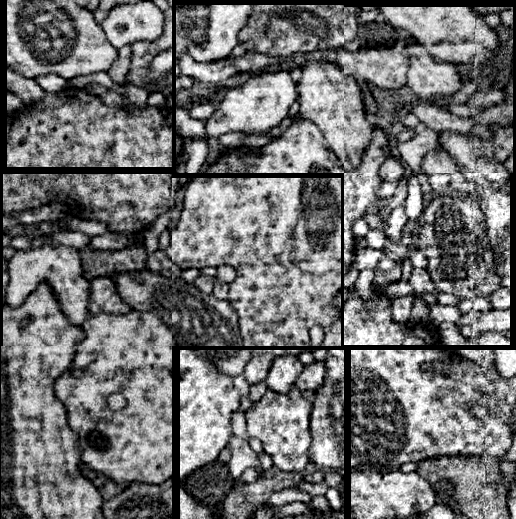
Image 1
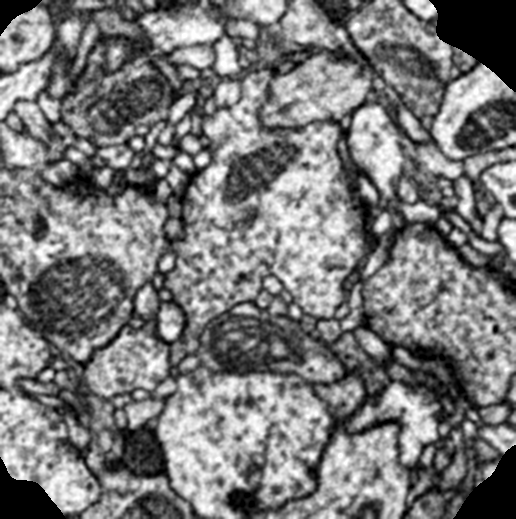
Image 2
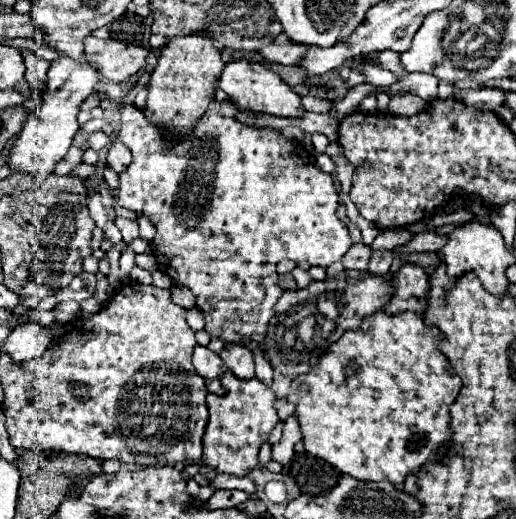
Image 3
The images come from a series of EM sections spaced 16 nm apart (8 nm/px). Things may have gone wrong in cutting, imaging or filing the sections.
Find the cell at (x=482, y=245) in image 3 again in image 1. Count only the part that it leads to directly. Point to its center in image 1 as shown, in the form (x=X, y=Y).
(x=60, y=267)

